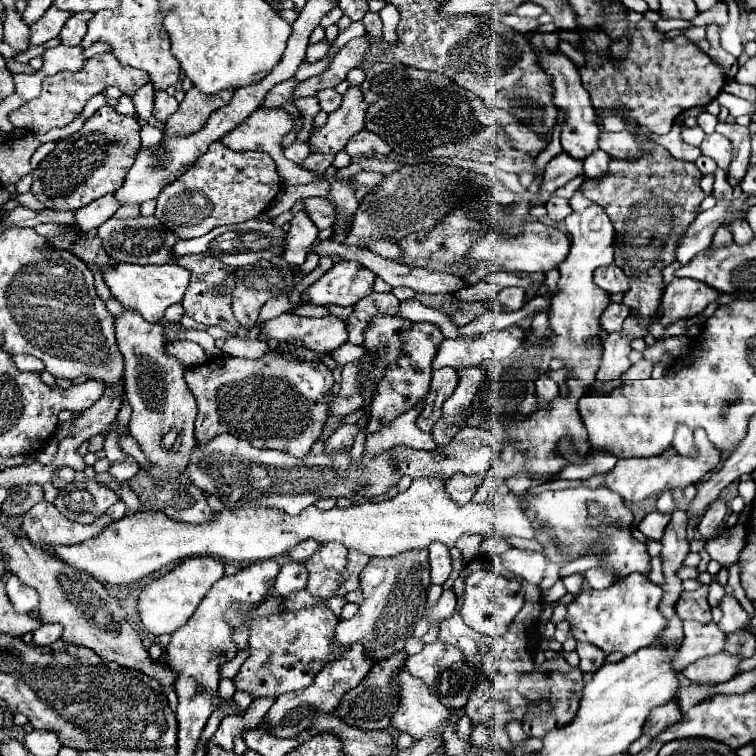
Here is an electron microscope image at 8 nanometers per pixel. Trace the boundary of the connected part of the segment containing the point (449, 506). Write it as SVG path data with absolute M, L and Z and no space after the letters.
M419 478L413 480L413 484L403 492L397 494L395 498L383 500L383 502L365 502L359 506L349 506L349 508L331 508L331 510L319 510L315 506L309 506L307 510L303 510L297 516L289 516L283 510L275 510L275 508L261 508L261 506L247 506L247 508L237 508L237 510L227 510L223 508L217 514L217 520L213 522L201 522L201 524L187 524L187 522L177 522L167 518L163 512L159 510L151 510L151 512L135 512L129 514L117 522L111 522L107 528L103 528L103 532L99 532L97 536L75 544L75 546L53 546L53 554L63 560L65 564L87 572L89 576L93 576L99 582L107 582L107 584L131 584L143 576L153 574L155 570L159 570L161 566L167 566L173 560L181 560L181 558L189 558L189 556L213 556L213 558L223 558L229 562L257 562L257 560L267 560L279 554L289 552L299 540L305 538L315 538L317 542L341 542L347 548L355 548L363 554L369 556L397 556L401 552L409 552L409 550L427 550L431 542L441 542L447 548L453 548L455 542L465 536L465 534L479 534L481 538L489 538L493 534L499 534L503 538L535 538L535 530L539 528L537 520L529 518L525 512L525 500L521 500L515 494L507 494L503 498L499 498L497 502L469 502L465 506L457 506L445 492L445 484L441 480L427 480L427 478Z

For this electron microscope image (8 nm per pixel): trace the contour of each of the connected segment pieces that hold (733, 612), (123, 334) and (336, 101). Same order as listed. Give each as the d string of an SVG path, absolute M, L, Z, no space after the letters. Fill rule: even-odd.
M725 596L721 602L721 610L723 610L723 618L719 622L721 630L727 634L733 634L737 630L745 630L751 616L739 606L739 602L733 596Z
M123 308L123 314L115 318L115 336L117 346L125 358L125 398L133 408L129 432L151 460L153 464L151 476L161 482L167 478L175 478L183 474L183 468L187 466L187 456L195 446L193 422L197 414L197 404L191 392L187 390L187 382L183 378L185 366L179 364L175 356L167 354L163 326L145 322L143 316L139 316L139 312L131 308ZM169 428L177 428L181 438L177 440L171 452L165 452L159 440L161 434L167 432Z
M327 88L327 90L319 90L315 94L315 98L319 100L319 106L323 112L333 112L339 104L341 104L341 94L337 94L333 88Z

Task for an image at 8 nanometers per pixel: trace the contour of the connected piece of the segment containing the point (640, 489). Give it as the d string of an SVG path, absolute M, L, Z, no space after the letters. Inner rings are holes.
M695 430L695 446L697 446L697 454L695 458L683 458L679 456L673 448L669 448L669 452L663 452L659 456L653 458L623 458L615 464L613 470L593 476L589 480L559 480L559 488L575 488L575 486L587 486L587 488L599 488L599 486L607 486L609 490L621 494L625 504L637 504L647 500L653 494L661 494L665 490L673 490L677 486L687 488L691 484L695 484L697 480L701 480L709 470L713 470L721 456L717 448L711 448L711 444L707 444L707 434L703 430Z

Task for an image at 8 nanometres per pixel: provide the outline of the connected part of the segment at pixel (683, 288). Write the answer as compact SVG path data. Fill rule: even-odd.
M673 278L663 292L663 316L661 324L671 324L679 318L695 316L707 308L707 304L719 300L719 290L693 280L693 278Z

